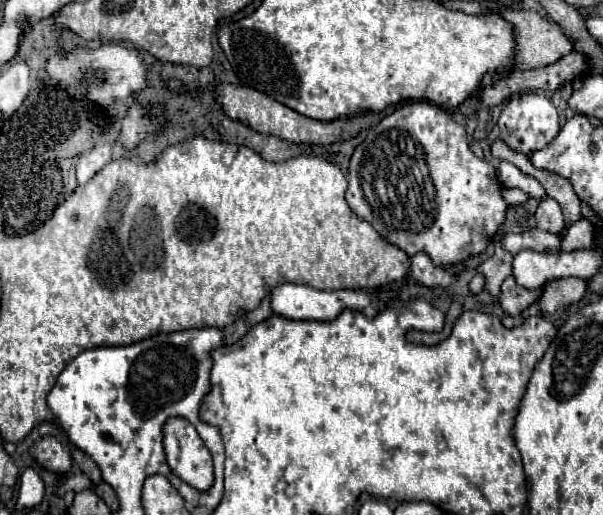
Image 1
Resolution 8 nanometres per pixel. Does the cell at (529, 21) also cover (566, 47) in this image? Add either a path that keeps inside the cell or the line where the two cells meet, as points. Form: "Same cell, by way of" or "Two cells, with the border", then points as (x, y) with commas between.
Same cell, by way of (544, 35)

